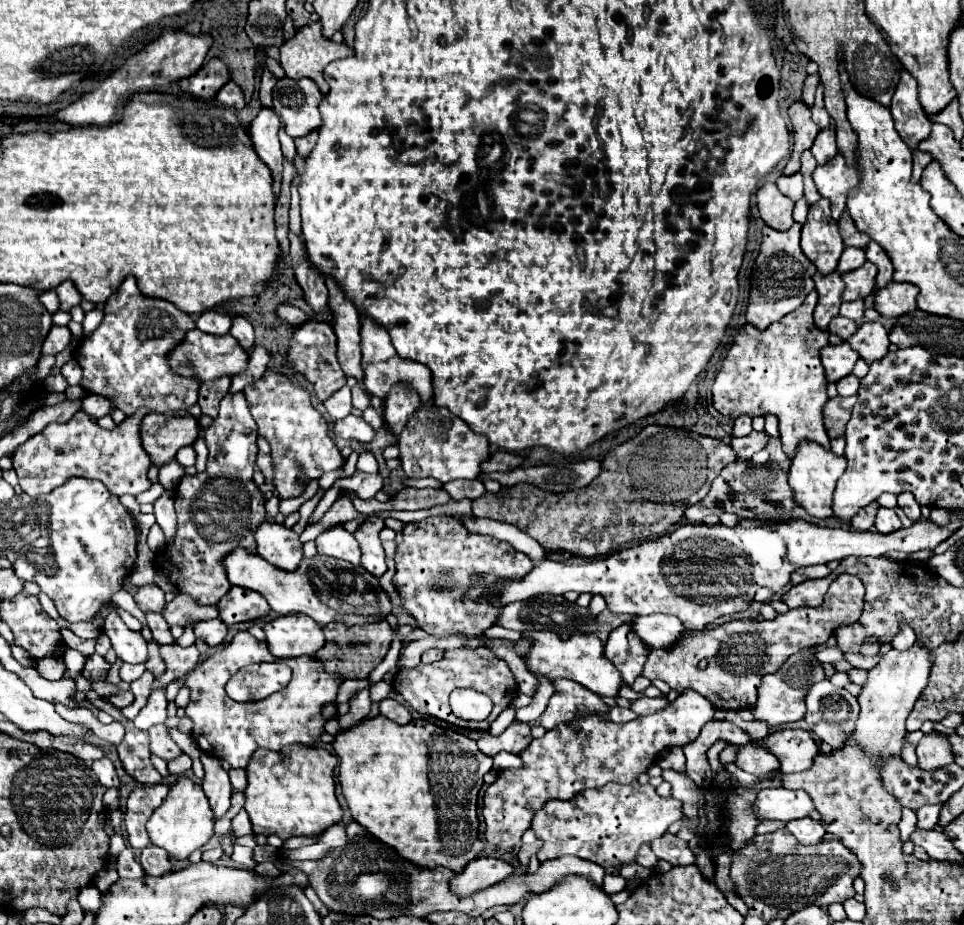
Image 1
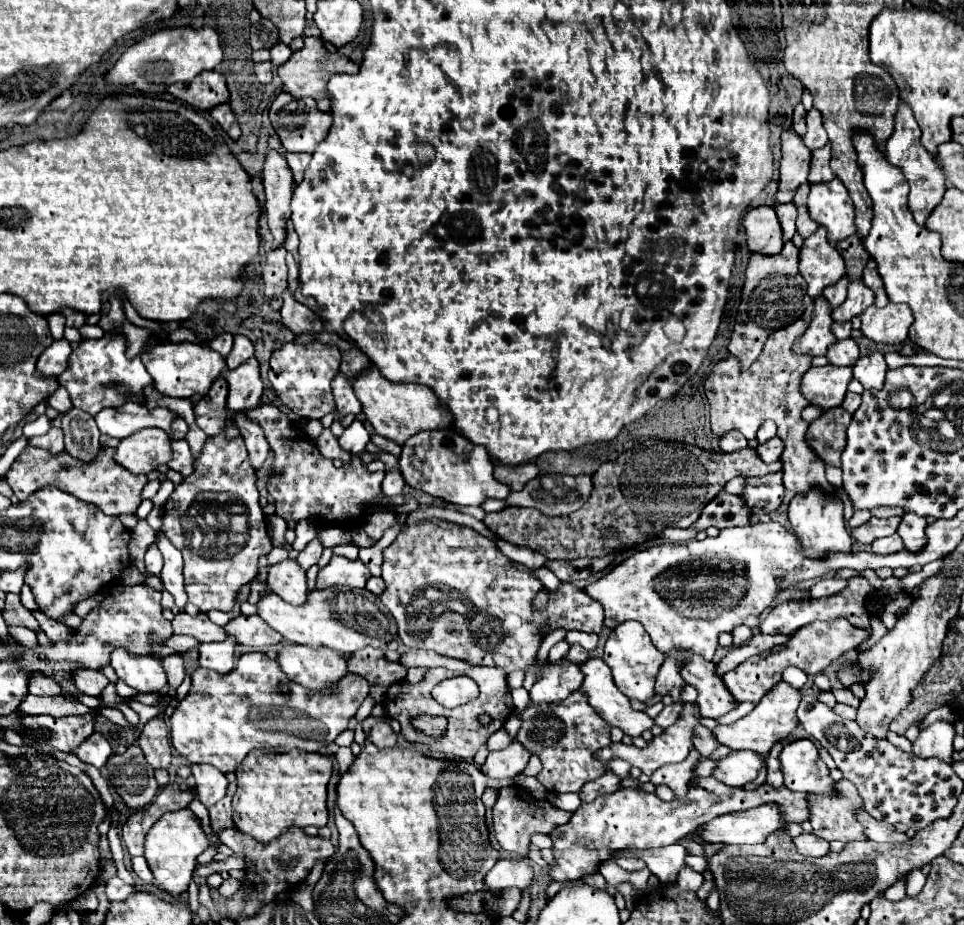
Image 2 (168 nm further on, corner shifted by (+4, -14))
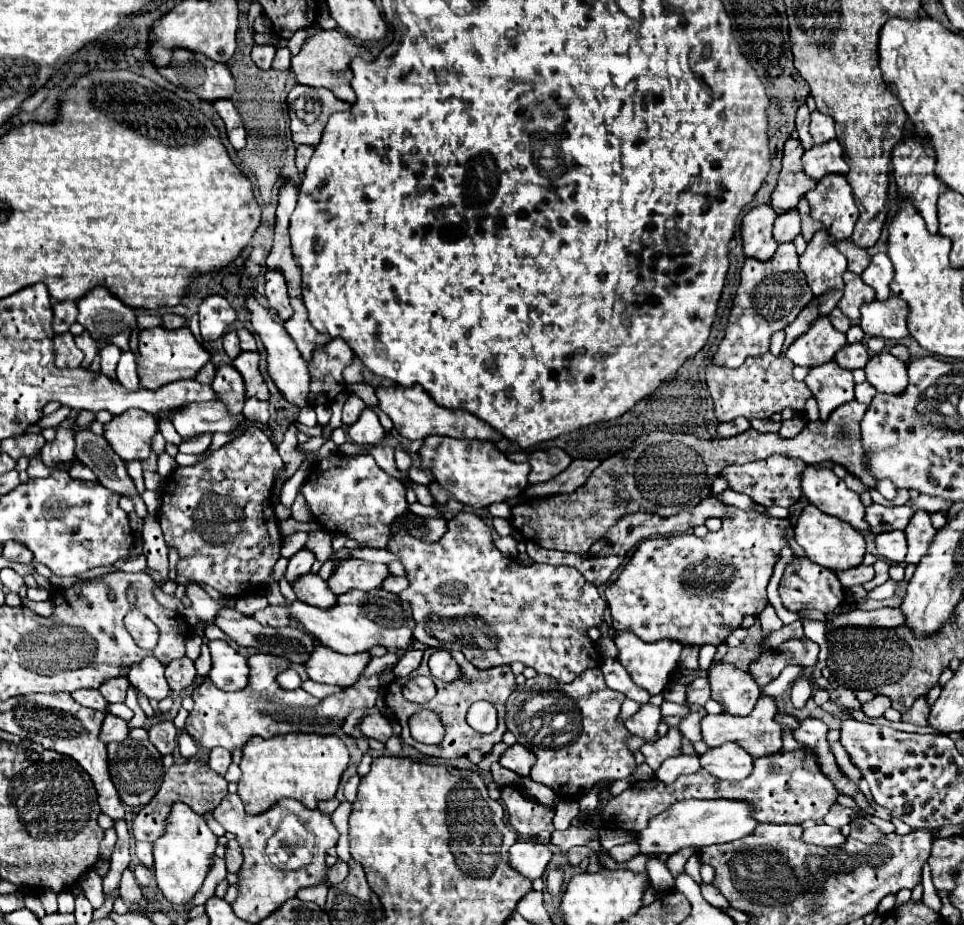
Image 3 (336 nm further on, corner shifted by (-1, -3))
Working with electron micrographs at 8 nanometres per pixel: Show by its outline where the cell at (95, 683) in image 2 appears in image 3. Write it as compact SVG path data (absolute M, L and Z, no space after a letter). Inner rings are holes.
M115 677L115 679L109 679L107 683L103 683L103 687L99 687L99 693L109 703L123 703L127 687L129 687L129 681L125 677Z

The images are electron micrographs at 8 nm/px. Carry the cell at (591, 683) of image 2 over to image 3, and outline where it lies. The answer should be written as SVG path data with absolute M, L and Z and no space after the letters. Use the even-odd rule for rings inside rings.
M641 705L635 715L627 719L627 731L633 735L643 737L645 741L657 739L657 727L661 723L661 709L655 705Z

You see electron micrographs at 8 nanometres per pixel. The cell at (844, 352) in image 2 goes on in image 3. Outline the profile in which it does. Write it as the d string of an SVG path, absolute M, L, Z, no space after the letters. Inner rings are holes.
M861 341L847 343L843 349L837 351L835 361L845 369L863 369L869 361L869 351Z

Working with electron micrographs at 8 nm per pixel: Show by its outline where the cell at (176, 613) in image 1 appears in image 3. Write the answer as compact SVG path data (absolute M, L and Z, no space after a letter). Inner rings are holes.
M221 609L219 615L215 615L213 625L217 625L229 639L233 639L239 647L255 647L261 653L271 653L271 655L281 655L291 659L293 663L305 663L315 641L311 635L307 635L305 631L297 629L297 627L281 627L281 629L273 629L273 627L263 627L259 625L253 617L245 617L243 613L235 611L235 609Z

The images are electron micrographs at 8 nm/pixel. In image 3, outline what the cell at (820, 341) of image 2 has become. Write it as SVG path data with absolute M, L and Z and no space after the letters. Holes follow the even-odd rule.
M821 315L819 319L815 319L815 323L811 323L811 327L803 335L799 335L799 339L795 339L795 343L789 345L785 355L795 365L815 367L831 361L835 351L839 351L845 343L845 335L831 327L829 317Z

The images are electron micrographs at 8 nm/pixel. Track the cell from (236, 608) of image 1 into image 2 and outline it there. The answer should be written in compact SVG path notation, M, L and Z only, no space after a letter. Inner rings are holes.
M238 616L230 620L226 626L226 632L236 638L240 646L274 646L282 642L282 636L274 632L266 622L262 622L260 616Z

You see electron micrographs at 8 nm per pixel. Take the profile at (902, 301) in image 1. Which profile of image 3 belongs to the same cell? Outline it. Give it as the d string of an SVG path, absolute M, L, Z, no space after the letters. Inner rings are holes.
M891 295L885 301L875 299L861 307L861 329L867 335L899 341L909 335L907 315L907 301L899 299L897 295Z

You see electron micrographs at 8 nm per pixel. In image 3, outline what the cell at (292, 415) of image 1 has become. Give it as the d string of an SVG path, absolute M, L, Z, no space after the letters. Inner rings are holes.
M331 455L313 465L311 477L301 485L315 521L325 525L327 531L343 533L365 547L385 549L391 535L391 523L395 517L407 511L405 487L399 479L387 475L371 455Z

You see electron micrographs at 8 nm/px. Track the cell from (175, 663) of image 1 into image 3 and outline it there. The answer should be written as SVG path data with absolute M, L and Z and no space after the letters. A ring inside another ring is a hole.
M167 719L151 725L149 741L159 749L161 755L173 753L173 749L177 747L177 729L175 729L175 725Z

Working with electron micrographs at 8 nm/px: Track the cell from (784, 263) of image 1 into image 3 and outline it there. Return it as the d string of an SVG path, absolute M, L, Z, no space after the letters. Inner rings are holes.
M781 243L769 263L759 263L759 259L747 259L741 269L741 285L733 301L729 325L713 357L713 363L735 369L741 367L747 357L767 353L771 335L789 325L811 299L813 293L807 287L807 277L799 269L793 243Z

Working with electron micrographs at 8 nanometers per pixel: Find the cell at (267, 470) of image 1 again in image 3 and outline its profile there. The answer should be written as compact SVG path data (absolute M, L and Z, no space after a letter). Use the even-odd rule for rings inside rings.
M245 399L245 407L243 407L243 415L247 421L255 421L261 427L267 427L269 421L269 407L267 401L259 401L259 399Z

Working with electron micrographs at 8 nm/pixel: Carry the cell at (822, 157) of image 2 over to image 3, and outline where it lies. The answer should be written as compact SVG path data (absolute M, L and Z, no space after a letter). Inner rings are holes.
M831 139L821 145L813 145L803 153L803 171L819 181L827 173L847 173L849 167L843 159L843 151L837 139Z

